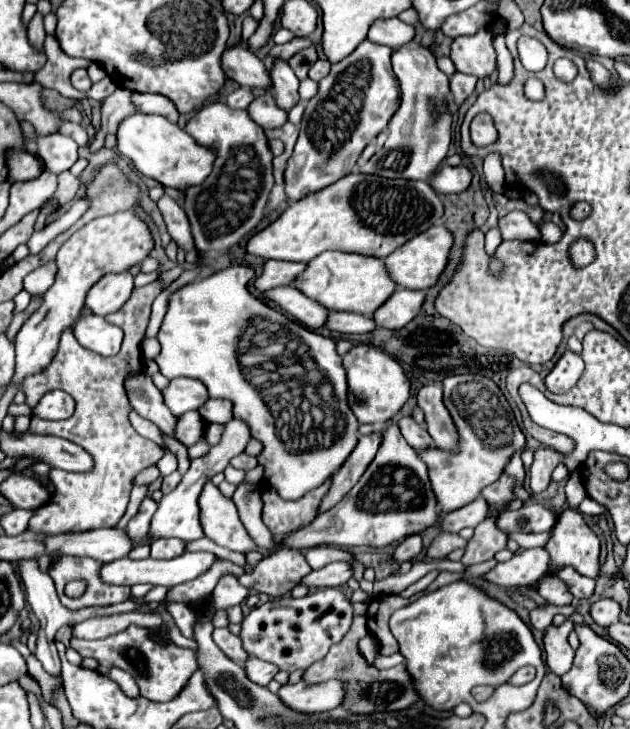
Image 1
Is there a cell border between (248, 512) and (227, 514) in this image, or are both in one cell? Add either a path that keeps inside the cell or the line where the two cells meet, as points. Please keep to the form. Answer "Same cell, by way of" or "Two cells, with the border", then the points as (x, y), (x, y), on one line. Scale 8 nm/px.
Two cells, with the border (232, 498), (243, 526), (245, 526), (249, 536), (255, 541), (259, 549)

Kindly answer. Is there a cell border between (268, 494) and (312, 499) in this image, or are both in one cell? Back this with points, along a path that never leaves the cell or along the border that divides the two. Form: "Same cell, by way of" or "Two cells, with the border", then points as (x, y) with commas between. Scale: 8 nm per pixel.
Same cell, by way of (282, 508)

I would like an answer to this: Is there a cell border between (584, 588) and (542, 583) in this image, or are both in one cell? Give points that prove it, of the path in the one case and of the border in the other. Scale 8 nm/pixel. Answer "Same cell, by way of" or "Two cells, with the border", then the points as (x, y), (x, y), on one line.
Two cells, with the border (553, 574), (559, 580), (562, 580), (567, 585), (567, 588), (569, 589), (572, 596), (574, 596), (575, 600)

